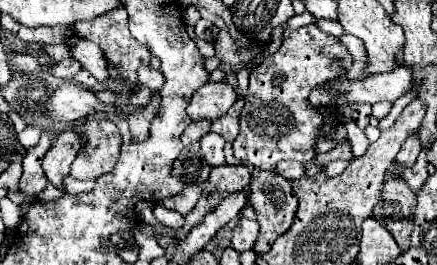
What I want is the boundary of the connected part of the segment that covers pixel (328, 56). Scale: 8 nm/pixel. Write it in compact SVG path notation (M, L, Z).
M316 24L302 26L298 30L284 28L280 48L264 58L264 62L252 70L246 90L246 102L240 112L240 134L234 140L234 156L260 170L274 170L280 160L310 162L314 158L316 136L332 132L336 114L324 108L312 108L308 94L318 84L340 74L340 66L334 60L352 60L346 46L332 34L322 32Z

